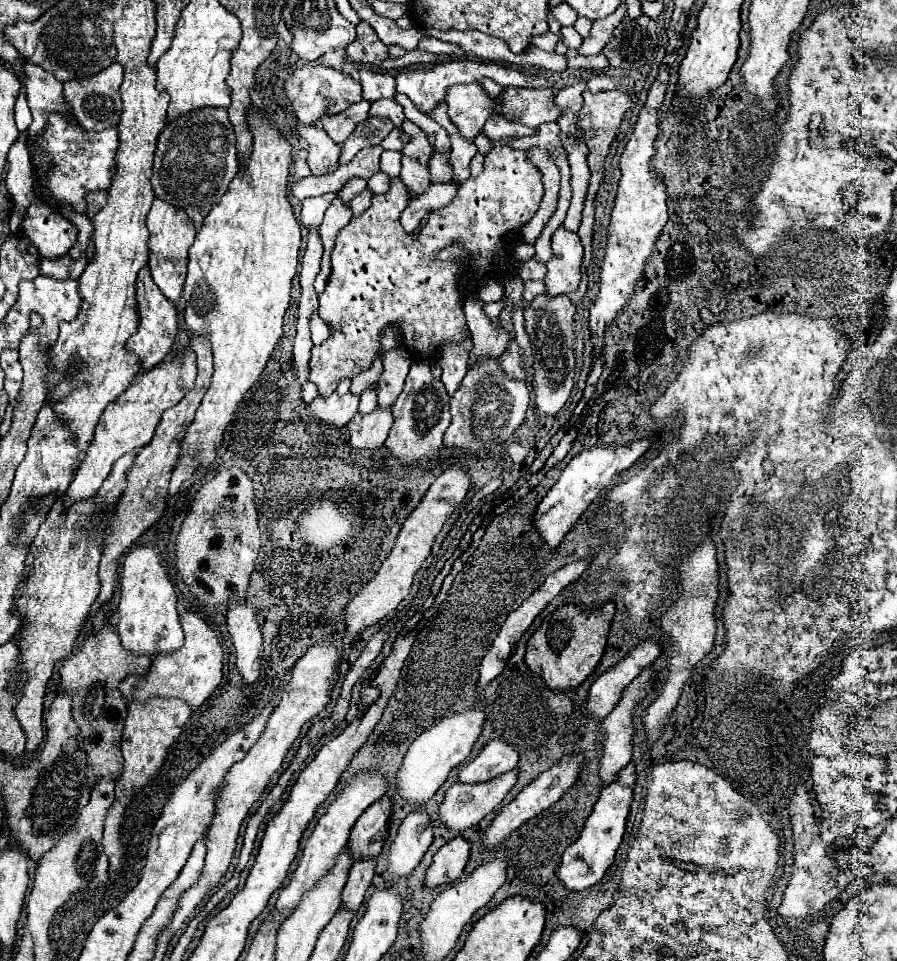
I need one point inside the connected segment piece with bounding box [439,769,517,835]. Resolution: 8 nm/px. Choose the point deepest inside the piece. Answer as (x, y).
(464, 806)

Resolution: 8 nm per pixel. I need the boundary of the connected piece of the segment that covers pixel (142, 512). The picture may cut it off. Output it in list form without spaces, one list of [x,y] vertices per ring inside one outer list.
[[[193,335],[193,351],[197,353],[197,379],[195,379],[195,387],[171,409],[167,409],[161,417],[161,423],[155,429],[155,435],[151,439],[151,443],[141,451],[141,455],[137,455],[137,459],[133,461],[133,467],[127,471],[127,489],[119,499],[119,505],[113,511],[113,517],[109,523],[101,521],[97,523],[101,529],[107,527],[107,543],[103,547],[103,557],[99,563],[99,581],[101,581],[101,591],[97,601],[93,603],[91,611],[97,611],[99,605],[103,605],[105,601],[109,601],[109,597],[113,595],[115,589],[115,579],[117,579],[117,563],[119,559],[131,549],[131,545],[163,515],[165,511],[165,503],[167,503],[167,489],[169,489],[169,479],[171,473],[181,457],[181,441],[187,435],[187,427],[193,423],[195,419],[195,411],[201,405],[201,399],[209,387],[211,381],[211,373],[213,373],[213,359],[211,359],[211,351],[209,351],[209,339],[205,335]]]

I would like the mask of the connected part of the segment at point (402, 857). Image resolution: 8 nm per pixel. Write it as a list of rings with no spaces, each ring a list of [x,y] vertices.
[[[423,811],[409,813],[399,825],[399,831],[389,847],[387,859],[389,885],[399,883],[401,879],[413,873],[413,869],[419,865],[421,857],[429,849],[431,841],[433,841],[431,819]]]

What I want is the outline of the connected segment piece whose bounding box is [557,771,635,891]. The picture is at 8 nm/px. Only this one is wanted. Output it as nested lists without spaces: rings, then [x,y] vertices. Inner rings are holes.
[[[633,771],[633,781],[629,781],[625,777],[629,777],[629,773],[621,773],[619,781],[609,783],[601,791],[599,801],[595,803],[579,839],[575,843],[571,843],[561,857],[561,863],[557,867],[557,879],[569,891],[581,891],[581,889],[587,889],[589,885],[595,885],[597,881],[601,881],[601,877],[605,875],[605,871],[613,863],[615,851],[617,851],[617,847],[623,839],[623,833],[625,833],[625,821],[629,815],[629,805],[633,801],[635,771]]]

